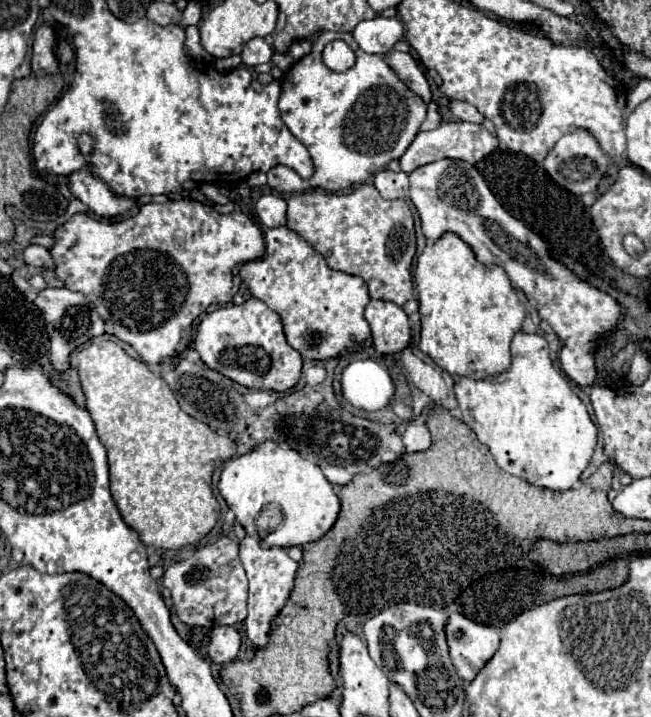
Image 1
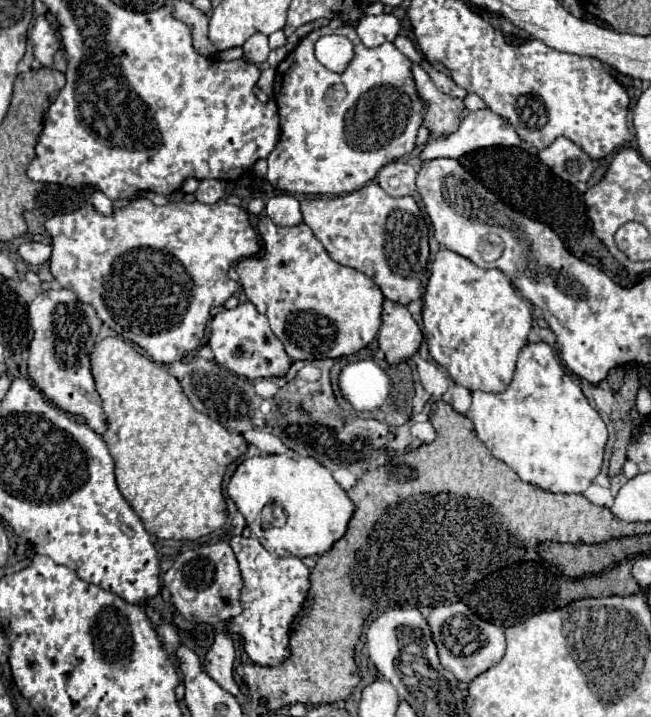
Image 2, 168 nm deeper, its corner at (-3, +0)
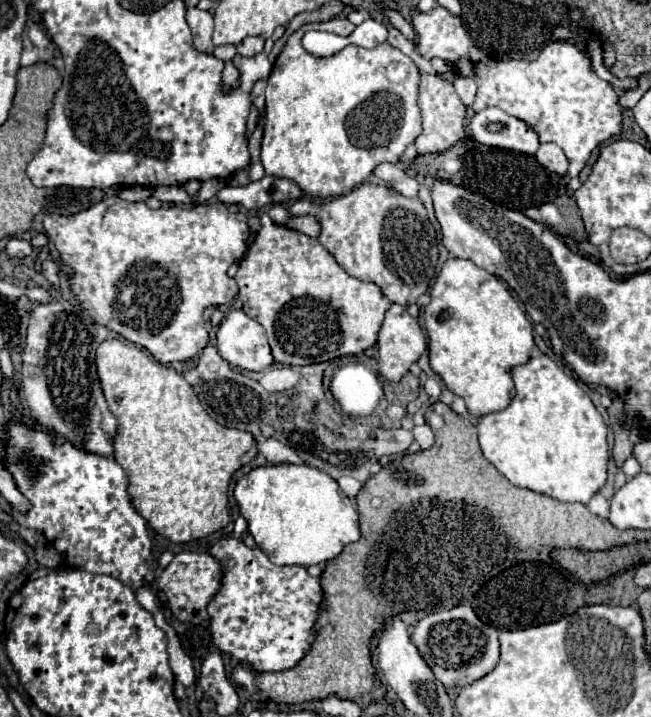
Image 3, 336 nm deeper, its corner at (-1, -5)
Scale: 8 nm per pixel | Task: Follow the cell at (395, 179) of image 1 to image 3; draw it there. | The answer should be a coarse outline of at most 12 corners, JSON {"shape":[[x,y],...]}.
{"shape":[[380,164],[374,172],[404,196],[418,194],[418,180],[404,166]]}

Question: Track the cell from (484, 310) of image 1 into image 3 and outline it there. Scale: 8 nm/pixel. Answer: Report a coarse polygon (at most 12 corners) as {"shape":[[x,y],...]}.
{"shape":[[448,258],[430,368],[476,418],[514,400],[534,330],[500,278]]}

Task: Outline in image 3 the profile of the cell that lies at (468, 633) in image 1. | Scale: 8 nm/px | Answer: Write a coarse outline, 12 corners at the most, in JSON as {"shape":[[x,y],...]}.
{"shape":[[470,606],[442,608],[412,634],[450,688],[494,670],[498,630]]}

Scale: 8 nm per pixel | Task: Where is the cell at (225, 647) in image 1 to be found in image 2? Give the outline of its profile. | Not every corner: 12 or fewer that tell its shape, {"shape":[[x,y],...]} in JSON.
{"shape":[[216,635],[204,657],[204,671],[228,693],[238,695],[232,675],[234,647]]}

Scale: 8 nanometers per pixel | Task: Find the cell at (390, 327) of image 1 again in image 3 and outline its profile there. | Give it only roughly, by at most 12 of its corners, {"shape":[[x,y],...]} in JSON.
{"shape":[[392,304],[378,334],[378,370],[398,382],[424,354],[426,336]]}

